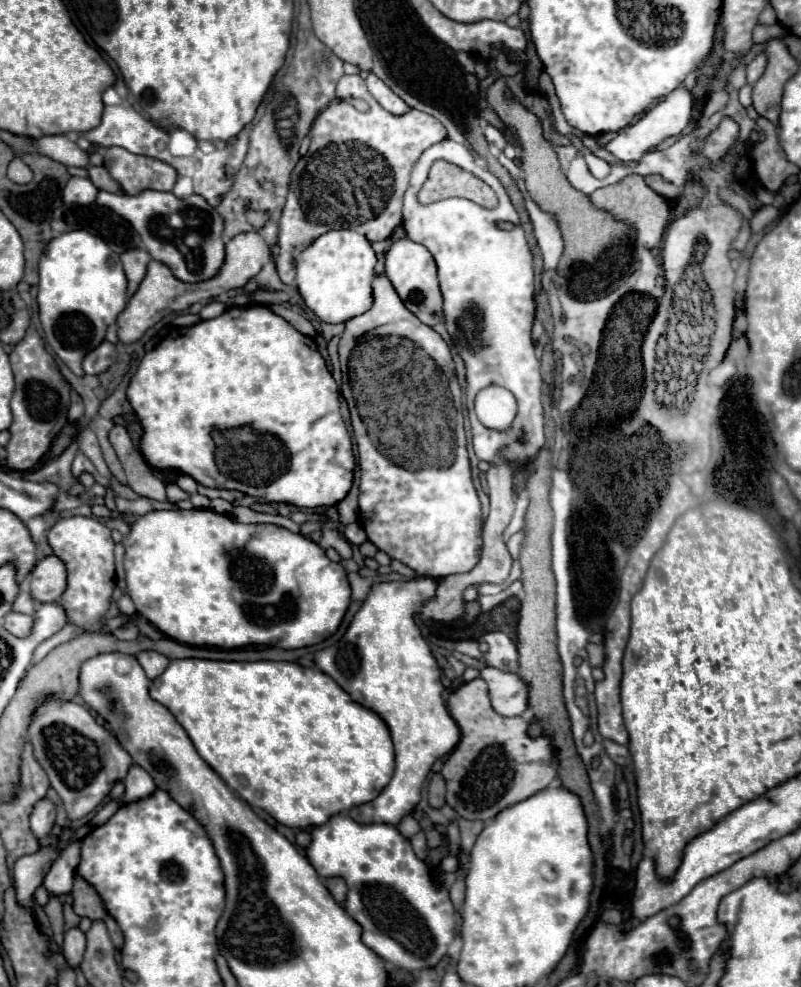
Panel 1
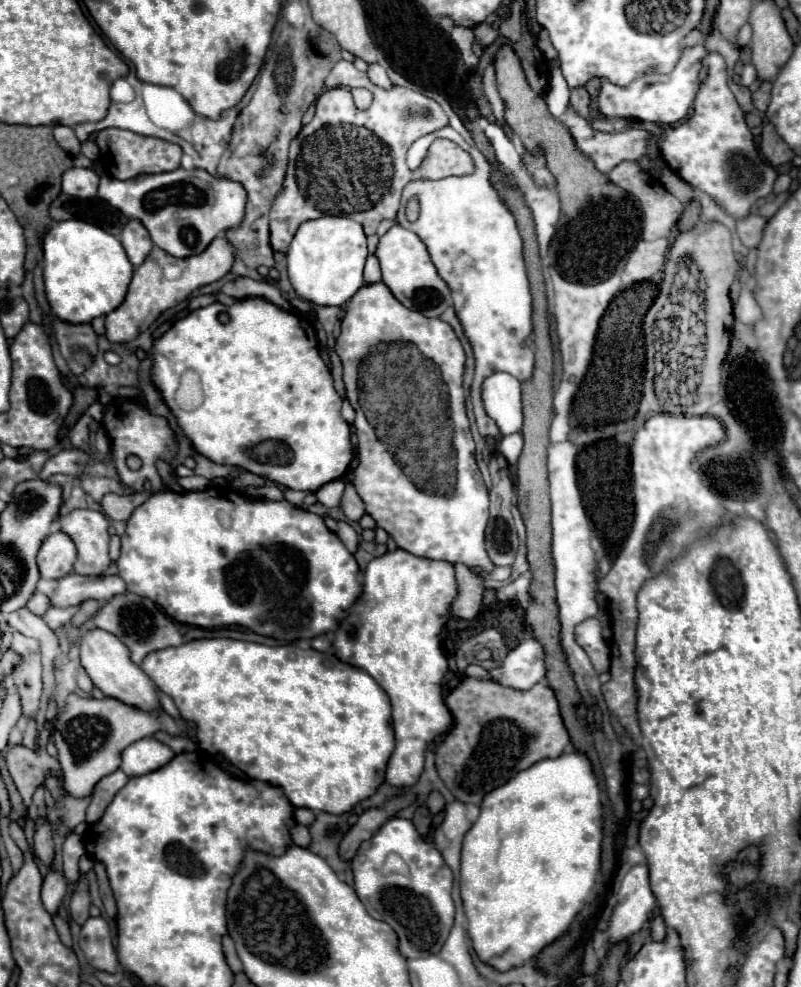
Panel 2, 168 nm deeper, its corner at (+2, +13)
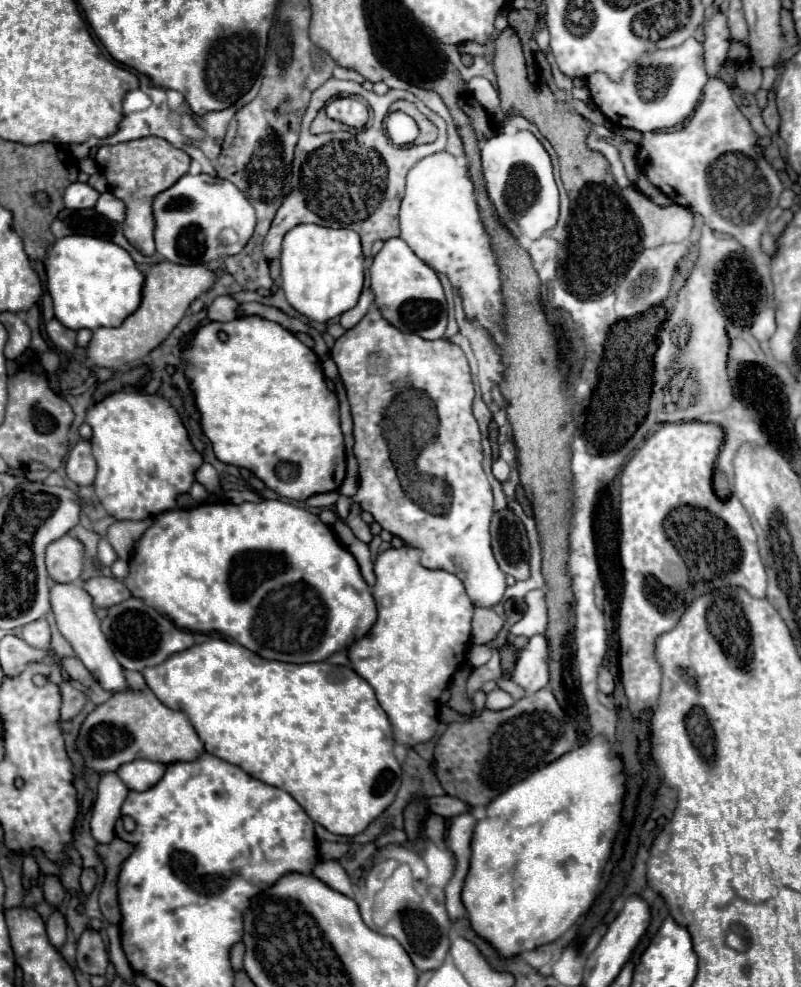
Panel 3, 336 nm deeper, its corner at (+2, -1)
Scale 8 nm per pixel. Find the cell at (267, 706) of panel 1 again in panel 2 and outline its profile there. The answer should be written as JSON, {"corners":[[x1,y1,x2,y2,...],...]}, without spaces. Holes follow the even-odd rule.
{"corners":[[229,638,191,640,149,654,141,670,173,698,181,718,195,726,195,740,201,750,223,754,251,780,283,788,295,808,343,814,369,798,385,780,385,768,395,748,389,696,367,672,339,662,331,652]]}

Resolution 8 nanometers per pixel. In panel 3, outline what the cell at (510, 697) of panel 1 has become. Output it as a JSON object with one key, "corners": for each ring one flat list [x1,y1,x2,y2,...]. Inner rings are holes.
{"corners":[[535,634,519,654,519,660,513,670,513,680,519,686,523,686,529,694,545,688,549,682,547,658,549,658,549,650,545,636]]}

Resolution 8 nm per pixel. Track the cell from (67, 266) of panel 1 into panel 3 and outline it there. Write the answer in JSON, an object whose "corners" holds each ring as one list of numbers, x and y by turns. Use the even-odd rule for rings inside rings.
{"corners":[[79,234,59,238,45,258,45,270,55,316,71,330,119,326,141,304,145,274,137,270,131,254,115,242]]}

